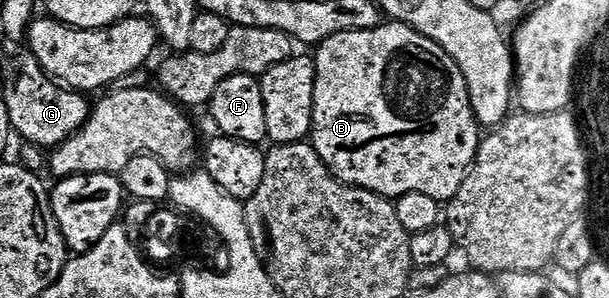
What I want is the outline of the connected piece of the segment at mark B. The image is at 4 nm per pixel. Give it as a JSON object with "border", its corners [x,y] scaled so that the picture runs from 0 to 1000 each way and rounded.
{"border":[[[631,70],[614,97],[555,111],[529,138],[517,161],[516,195],[519,201],[519,312],[509,477],[512,497],[522,513],[522,527],[529,527],[532,550],[542,564],[558,611],[612,641],[645,674],[673,648],[693,648],[700,661],[713,661],[724,674],[734,674],[749,658],[752,634],[759,634],[759,607],[768,591],[768,570],[775,564],[775,544],[782,537],[782,503],[788,493],[791,430],[782,409],[782,383],[777,379],[772,352],[765,258],[759,258],[749,208],[718,144],[706,138],[667,77]]]}

